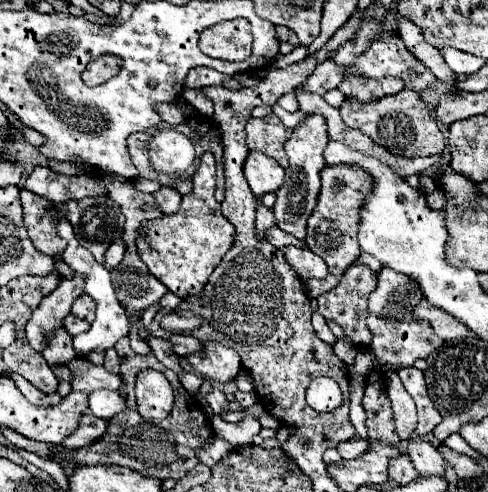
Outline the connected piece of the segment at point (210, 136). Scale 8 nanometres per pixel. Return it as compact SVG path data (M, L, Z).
M192 114L182 124L176 126L176 130L184 132L196 146L196 156L202 156L204 152L212 152L216 158L217 188L215 198L222 203L225 198L224 164L222 164L222 134L218 130L218 124L212 118Z

